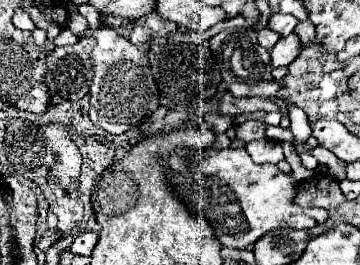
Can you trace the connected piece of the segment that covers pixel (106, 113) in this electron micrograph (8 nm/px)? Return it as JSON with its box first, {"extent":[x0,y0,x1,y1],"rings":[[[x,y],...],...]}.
{"extent":[80,27,160,135],"rings":[[[100,27],[86,29],[80,37],[92,37],[96,47],[92,49],[92,69],[94,79],[90,83],[90,119],[96,127],[106,133],[120,135],[132,127],[142,125],[160,105],[158,87],[148,67],[148,49],[150,45],[130,45],[116,29]]]}

